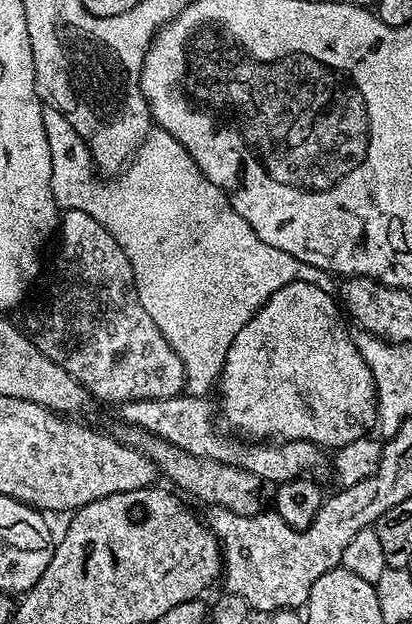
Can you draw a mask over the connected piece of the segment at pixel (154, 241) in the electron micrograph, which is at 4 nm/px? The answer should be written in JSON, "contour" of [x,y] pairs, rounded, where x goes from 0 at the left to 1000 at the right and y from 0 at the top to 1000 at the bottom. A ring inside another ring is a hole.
{"contour":[[[109,171],[107,205],[112,207],[112,226],[121,232],[121,271],[126,272],[121,296],[138,333],[218,341],[218,348],[228,348],[228,354],[238,354],[238,361],[257,365],[277,380],[277,386],[286,386],[286,393],[306,405],[320,426],[335,482],[345,482],[345,495],[354,495],[354,502],[364,502],[374,521],[383,521],[383,527],[393,527],[393,540],[403,540],[403,546],[413,546],[422,566],[432,566],[432,572],[442,579],[454,631],[495,636],[507,631],[502,627],[512,620],[517,625],[527,619],[549,585],[549,566],[558,566],[558,553],[568,553],[568,540],[578,540],[587,521],[597,521],[597,514],[607,514],[607,508],[617,508],[617,502],[626,502],[631,490],[658,473],[675,470],[675,463],[684,463],[684,457],[704,457],[714,450],[743,450],[752,457],[772,457],[784,466],[808,465],[811,447],[799,436],[772,431],[762,425],[743,425],[733,418],[723,418],[723,412],[704,412],[704,405],[684,405],[684,399],[665,399],[665,393],[646,393],[646,386],[636,386],[636,380],[626,380],[626,373],[617,373],[617,367],[607,367],[607,361],[597,361],[597,354],[587,354],[587,348],[578,348],[578,341],[568,335],[568,329],[558,329],[549,309],[539,303],[529,303],[529,296],[519,296],[519,290],[510,290],[495,282],[490,271],[481,271],[471,252],[461,252],[461,245],[451,245],[451,239],[430,223],[413,220],[413,213],[386,207],[362,210],[359,218],[352,220],[301,272],[279,284],[265,285],[272,288],[260,293],[252,287],[233,287],[238,274],[223,260],[223,247],[214,244],[214,236],[199,226],[199,220],[189,213],[180,213],[180,200],[170,200],[170,194],[160,194],[160,188],[150,188],[150,181],[141,181],[141,175]]]}

